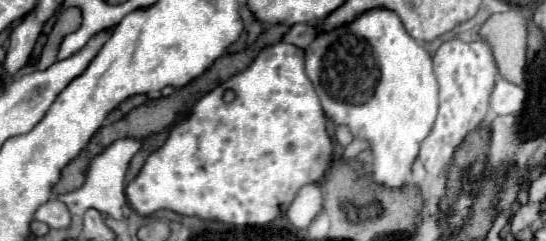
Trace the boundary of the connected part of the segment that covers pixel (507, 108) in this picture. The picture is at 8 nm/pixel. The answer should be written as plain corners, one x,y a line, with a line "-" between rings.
504,78
496,80
494,92
492,92
492,100
490,100
490,108
494,114
516,114
524,110
524,102
526,102
528,92

